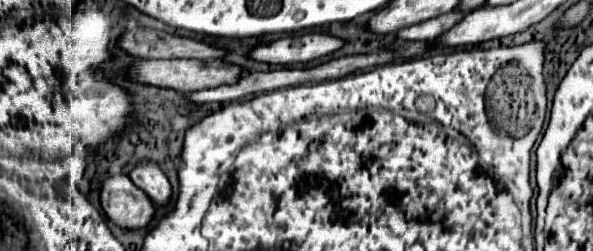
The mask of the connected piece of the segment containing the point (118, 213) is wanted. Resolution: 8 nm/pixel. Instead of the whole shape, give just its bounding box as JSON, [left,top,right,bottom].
[101,176,155,230]

